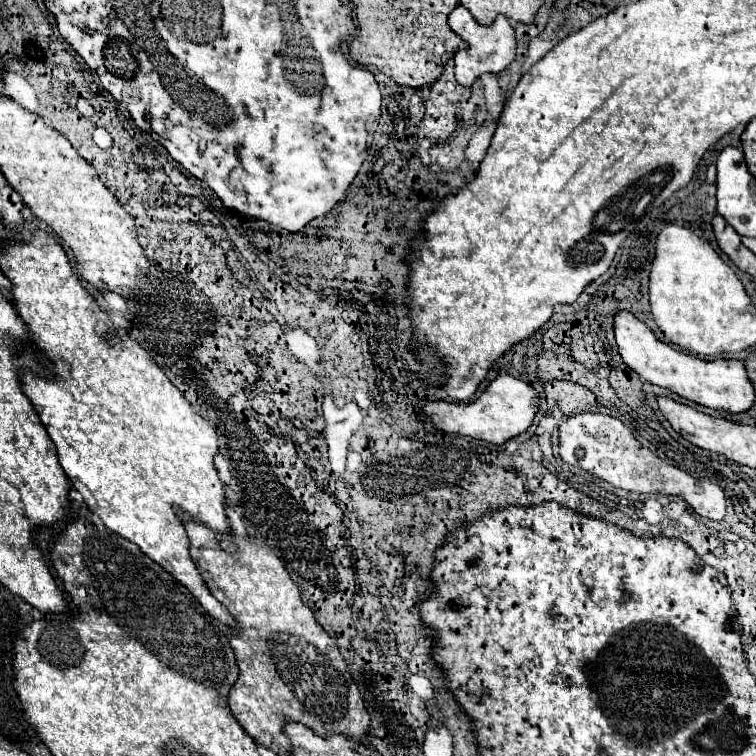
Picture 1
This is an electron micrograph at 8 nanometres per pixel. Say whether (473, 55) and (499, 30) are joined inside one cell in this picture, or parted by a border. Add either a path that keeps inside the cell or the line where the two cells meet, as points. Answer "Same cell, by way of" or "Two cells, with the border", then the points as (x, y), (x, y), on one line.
Same cell, by way of (485, 42)

